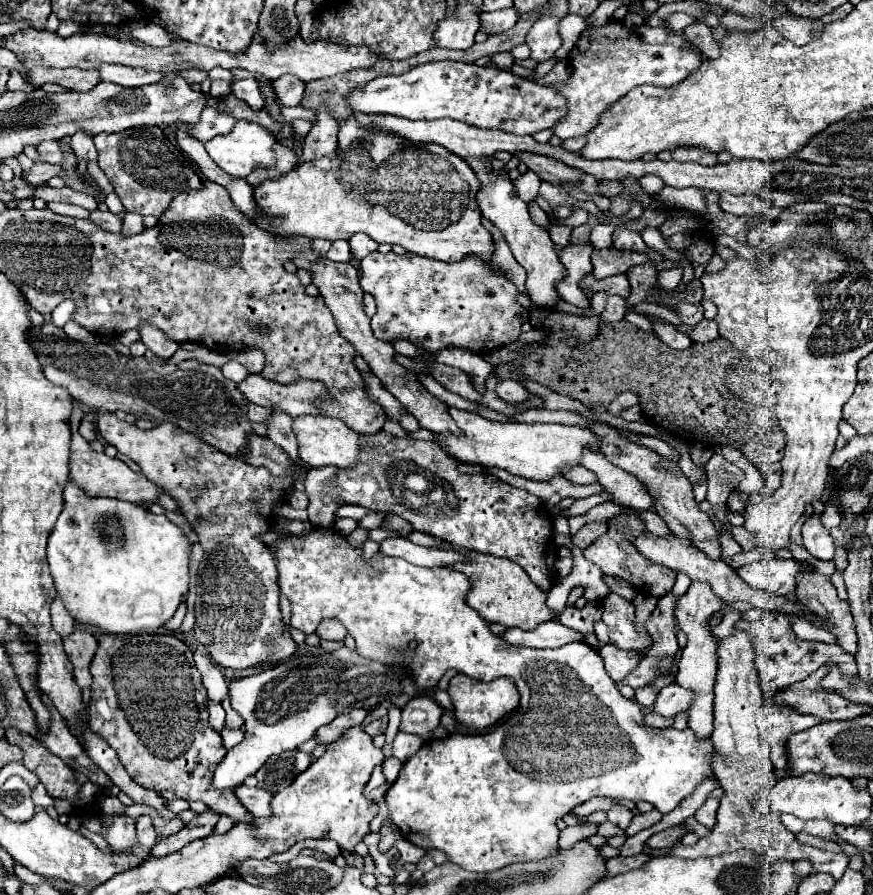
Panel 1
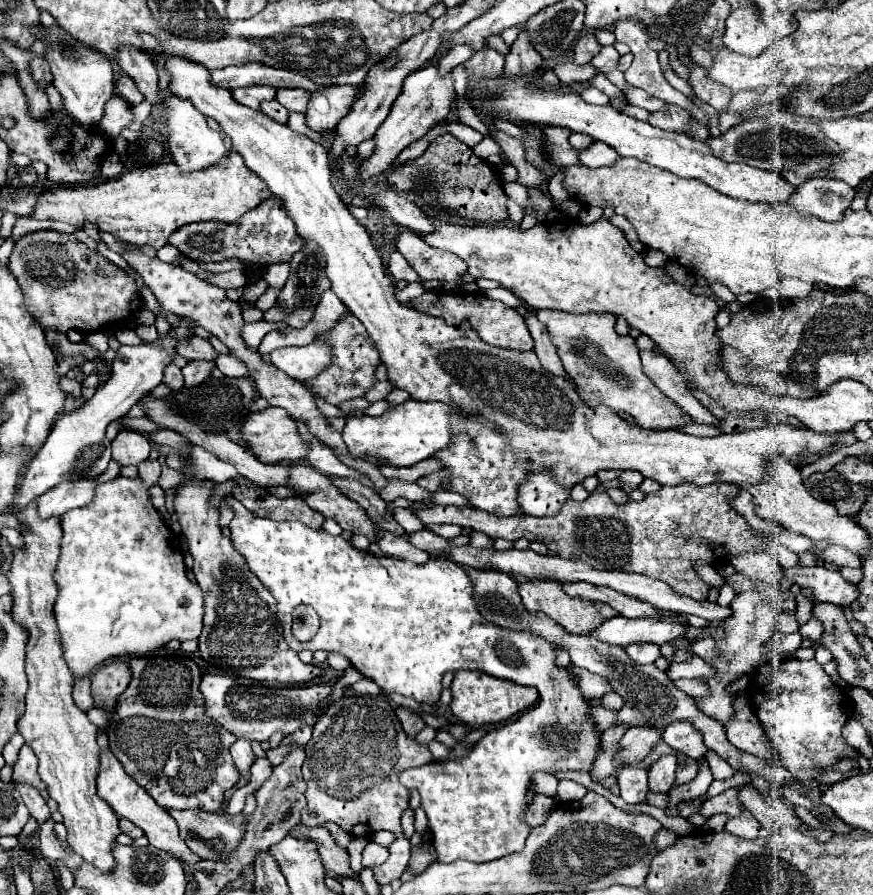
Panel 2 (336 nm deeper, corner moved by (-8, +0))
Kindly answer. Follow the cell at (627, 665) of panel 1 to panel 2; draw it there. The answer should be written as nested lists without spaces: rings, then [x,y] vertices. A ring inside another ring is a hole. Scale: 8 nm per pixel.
[[[635,643],[635,645],[627,645],[625,647],[627,655],[635,661],[635,663],[655,663],[657,657],[661,657],[659,653],[659,645],[653,645],[653,643]]]

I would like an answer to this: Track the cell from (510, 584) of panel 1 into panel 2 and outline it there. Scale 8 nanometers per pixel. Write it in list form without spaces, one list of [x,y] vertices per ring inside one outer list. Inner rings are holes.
[[[525,581],[525,583],[519,583],[519,595],[523,599],[523,605],[529,613],[545,613],[549,619],[557,621],[561,627],[565,627],[569,633],[575,633],[575,635],[585,635],[589,633],[591,629],[599,627],[603,621],[611,619],[617,615],[617,611],[607,605],[607,603],[599,603],[599,601],[587,601],[587,599],[581,599],[581,597],[569,597],[563,587],[555,581]]]

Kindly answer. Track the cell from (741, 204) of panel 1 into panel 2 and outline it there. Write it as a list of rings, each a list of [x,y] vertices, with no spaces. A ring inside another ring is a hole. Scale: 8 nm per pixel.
[[[807,179],[787,199],[797,213],[823,221],[839,221],[849,209],[855,189],[837,179]]]

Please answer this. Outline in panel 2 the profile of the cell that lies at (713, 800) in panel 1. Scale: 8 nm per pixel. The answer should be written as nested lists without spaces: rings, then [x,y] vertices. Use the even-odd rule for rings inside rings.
[[[743,811],[741,815],[729,819],[725,825],[725,831],[737,837],[745,837],[745,839],[759,839],[759,837],[771,835],[771,831],[769,829],[765,831],[765,827],[761,827],[761,823],[757,823],[757,819],[749,811]]]

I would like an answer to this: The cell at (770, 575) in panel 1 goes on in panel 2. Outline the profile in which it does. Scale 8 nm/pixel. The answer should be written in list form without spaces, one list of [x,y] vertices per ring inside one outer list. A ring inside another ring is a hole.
[[[823,565],[813,567],[793,567],[791,581],[799,585],[799,589],[809,589],[813,597],[821,603],[833,603],[845,607],[857,599],[857,587],[847,583],[839,571],[827,569]]]

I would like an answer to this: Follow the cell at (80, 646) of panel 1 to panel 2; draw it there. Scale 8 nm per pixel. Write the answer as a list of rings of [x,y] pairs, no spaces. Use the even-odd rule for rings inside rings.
[[[113,659],[111,663],[99,667],[91,675],[91,693],[95,699],[95,707],[101,707],[105,711],[111,711],[117,697],[125,691],[129,685],[129,667],[121,659]]]

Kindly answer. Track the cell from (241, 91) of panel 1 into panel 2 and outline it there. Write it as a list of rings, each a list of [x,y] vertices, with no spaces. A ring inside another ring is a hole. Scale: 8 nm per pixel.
[[[237,87],[231,91],[231,95],[237,103],[251,109],[259,109],[261,101],[275,99],[275,89],[273,87]]]

